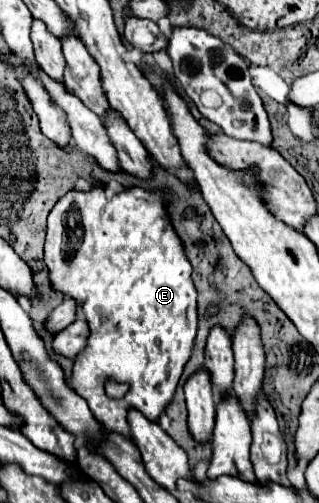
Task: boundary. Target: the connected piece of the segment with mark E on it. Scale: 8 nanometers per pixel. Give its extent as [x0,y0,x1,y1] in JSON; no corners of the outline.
[45,183,197,439]

